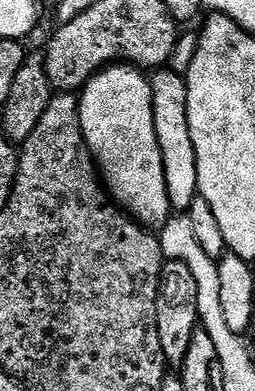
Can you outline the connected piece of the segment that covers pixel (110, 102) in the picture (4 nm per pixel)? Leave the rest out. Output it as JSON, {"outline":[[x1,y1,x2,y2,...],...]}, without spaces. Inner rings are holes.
{"outline":[[125,62,102,69,81,89,78,109,86,145,94,156,94,162,98,165,102,183,109,192,110,199,143,228,162,229,170,221,172,209,164,178,164,158,160,154,160,142,156,138,156,126,152,118,152,90,147,73]]}

